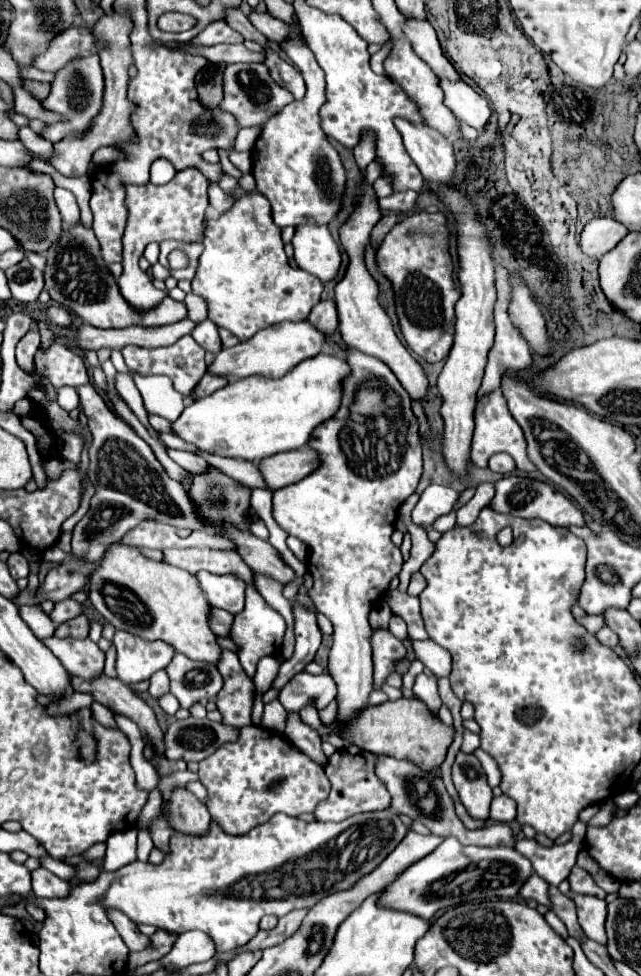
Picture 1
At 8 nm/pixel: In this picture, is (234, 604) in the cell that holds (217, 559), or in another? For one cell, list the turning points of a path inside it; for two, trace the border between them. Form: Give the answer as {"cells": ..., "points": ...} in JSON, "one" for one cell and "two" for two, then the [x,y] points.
{"cells":"two","points":[[197,575],[199,572],[202,571],[211,572],[211,574],[216,575],[232,573],[232,575],[242,578],[246,582],[246,585]]}

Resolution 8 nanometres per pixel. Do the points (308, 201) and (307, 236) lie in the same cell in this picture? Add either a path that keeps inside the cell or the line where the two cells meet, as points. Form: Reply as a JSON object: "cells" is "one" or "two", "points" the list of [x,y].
{"cells":"two","points":[[296,227],[302,227],[303,224],[306,224],[308,222],[315,223],[317,224],[317,226],[320,227],[328,226]]}

